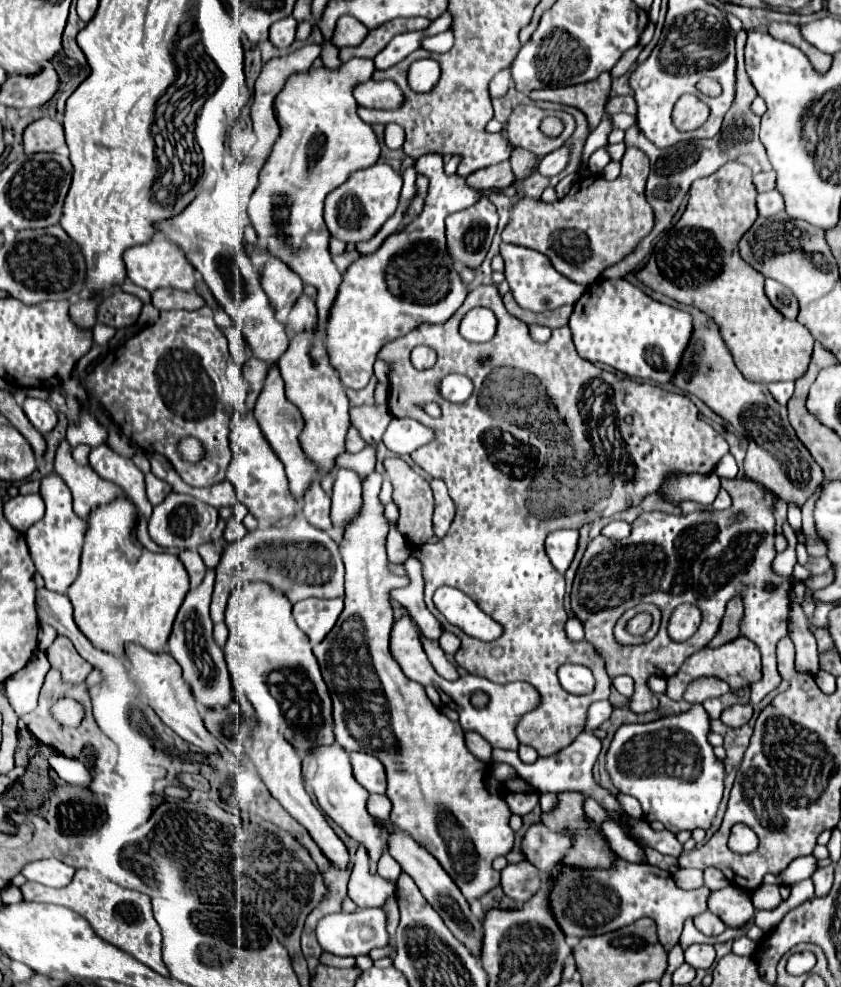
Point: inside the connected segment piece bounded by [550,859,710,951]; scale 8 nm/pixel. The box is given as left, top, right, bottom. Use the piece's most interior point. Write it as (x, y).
(595, 902)

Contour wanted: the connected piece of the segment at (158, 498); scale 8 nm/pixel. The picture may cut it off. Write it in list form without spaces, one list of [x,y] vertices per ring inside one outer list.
[[[152,473],[146,475],[146,495],[152,505],[160,505],[170,491],[172,491],[172,487],[166,481],[154,477]]]

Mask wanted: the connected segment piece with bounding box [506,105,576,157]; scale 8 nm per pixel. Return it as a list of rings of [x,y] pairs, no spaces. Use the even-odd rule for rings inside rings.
[[[516,105],[512,109],[512,115],[510,115],[508,127],[506,127],[508,141],[512,147],[528,149],[540,157],[562,147],[566,139],[574,133],[574,129],[576,129],[576,121],[570,113],[566,113],[566,111],[544,111],[536,105]],[[544,115],[556,115],[566,123],[566,129],[560,137],[552,139],[552,137],[542,135],[540,121]]]

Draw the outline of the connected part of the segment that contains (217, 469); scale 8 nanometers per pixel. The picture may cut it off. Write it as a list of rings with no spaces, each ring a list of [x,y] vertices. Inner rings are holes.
[[[202,307],[196,311],[162,311],[154,325],[142,329],[124,345],[110,349],[96,365],[96,369],[88,375],[86,387],[92,397],[102,401],[108,415],[120,425],[124,435],[132,437],[142,449],[164,455],[184,483],[194,487],[208,487],[222,483],[226,479],[226,467],[230,465],[228,433],[234,407],[230,403],[232,389],[226,377],[228,363],[228,341],[216,327],[210,307]],[[184,435],[198,437],[206,447],[206,457],[196,465],[182,461],[178,453],[178,443]]]

